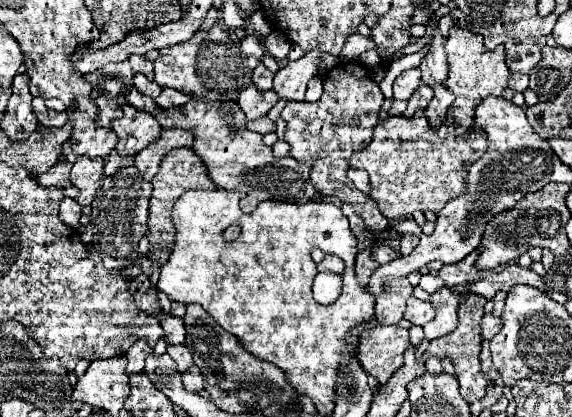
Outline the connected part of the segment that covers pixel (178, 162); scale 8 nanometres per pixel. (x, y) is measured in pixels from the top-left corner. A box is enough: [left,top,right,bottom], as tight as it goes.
[147,148,217,254]

